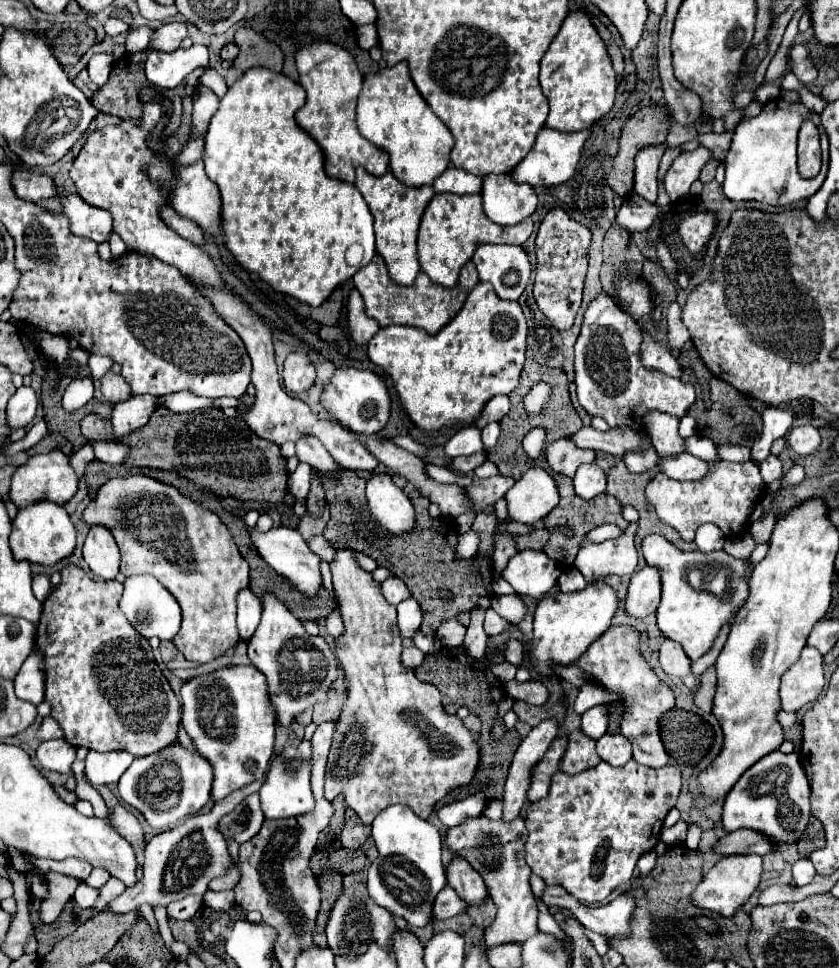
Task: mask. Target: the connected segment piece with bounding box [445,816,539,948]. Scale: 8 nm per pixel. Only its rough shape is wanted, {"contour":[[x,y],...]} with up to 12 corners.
{"contour":[[469,818],[447,830],[453,856],[485,880],[497,918],[487,946],[539,932],[527,828]]}

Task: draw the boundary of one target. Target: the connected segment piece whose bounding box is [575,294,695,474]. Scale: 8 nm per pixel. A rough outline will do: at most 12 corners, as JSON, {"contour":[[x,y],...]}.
{"contour":[[599,294],[575,344],[579,404],[643,434],[631,474],[657,466],[643,428],[683,418],[691,382],[643,370],[639,326]]}

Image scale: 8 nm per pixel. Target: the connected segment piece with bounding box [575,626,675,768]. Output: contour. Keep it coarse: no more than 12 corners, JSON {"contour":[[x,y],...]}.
{"contour":[[607,630],[575,664],[625,694],[633,760],[661,768],[659,716],[673,690],[639,654],[641,634]]}

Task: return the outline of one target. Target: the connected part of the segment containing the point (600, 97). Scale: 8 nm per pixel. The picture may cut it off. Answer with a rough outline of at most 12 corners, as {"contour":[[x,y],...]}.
{"contour":[[585,12],[541,60],[545,126],[585,130],[613,108],[617,76]]}

